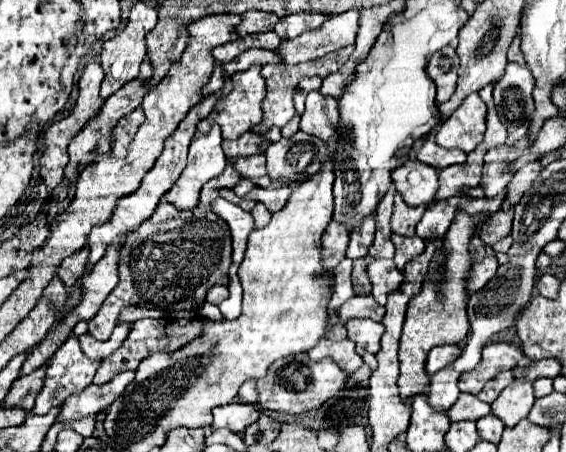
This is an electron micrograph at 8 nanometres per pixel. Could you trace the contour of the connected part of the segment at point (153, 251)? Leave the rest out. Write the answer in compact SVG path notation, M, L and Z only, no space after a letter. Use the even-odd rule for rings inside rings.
M226 165L224 173L210 179L202 193L200 203L192 211L178 211L168 203L158 203L156 213L146 221L148 231L146 239L140 243L140 247L122 247L120 251L120 281L110 291L106 301L102 303L100 311L94 319L88 321L88 333L96 337L98 341L106 341L116 327L116 319L120 309L126 305L148 305L148 307L160 307L164 313L172 311L194 311L202 307L206 291L212 285L228 285L228 267L232 261L232 239L230 229L226 221L222 221L214 211L210 211L210 205L216 201L218 191L222 187L236 185L240 181L240 175L232 165Z

